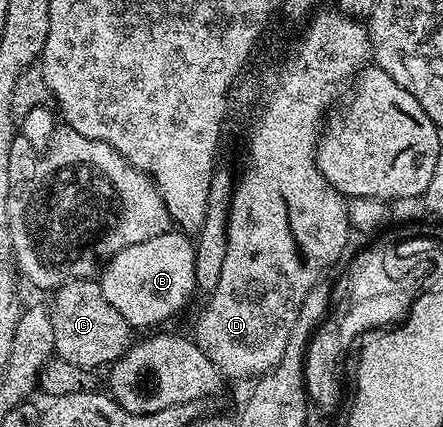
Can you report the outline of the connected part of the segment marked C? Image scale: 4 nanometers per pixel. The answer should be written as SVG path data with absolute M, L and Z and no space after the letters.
M83 278L77 282L68 282L60 286L51 298L55 357L59 361L81 368L108 368L134 345L134 328L124 319L122 312L118 312L118 308L114 308L114 304L102 296L99 281Z

